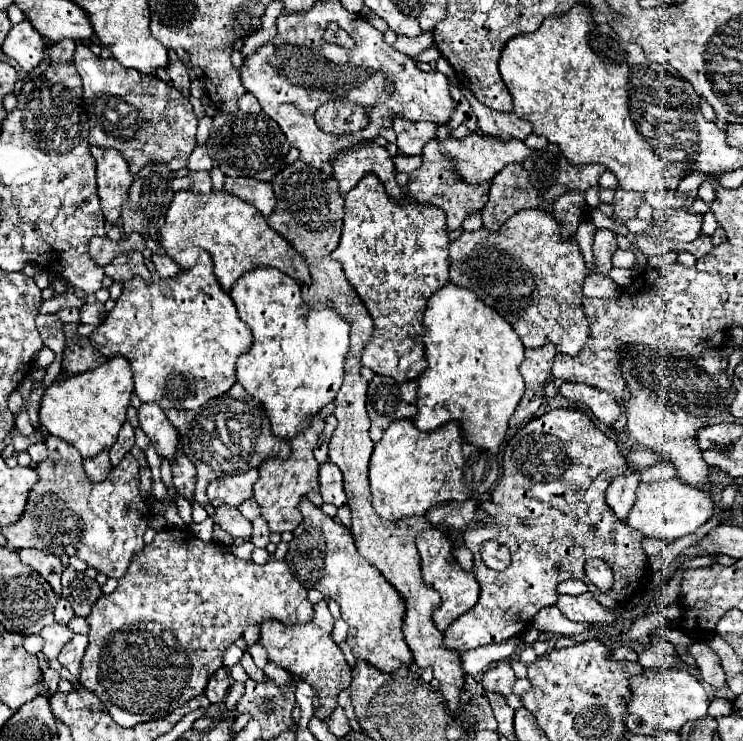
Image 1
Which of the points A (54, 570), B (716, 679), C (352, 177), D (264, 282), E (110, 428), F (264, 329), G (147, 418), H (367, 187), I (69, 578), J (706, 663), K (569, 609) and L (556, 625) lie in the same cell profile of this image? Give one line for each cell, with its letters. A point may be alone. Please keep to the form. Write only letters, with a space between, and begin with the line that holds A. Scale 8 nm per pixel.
A
B J
C
D F
E
G
H
I
K
L

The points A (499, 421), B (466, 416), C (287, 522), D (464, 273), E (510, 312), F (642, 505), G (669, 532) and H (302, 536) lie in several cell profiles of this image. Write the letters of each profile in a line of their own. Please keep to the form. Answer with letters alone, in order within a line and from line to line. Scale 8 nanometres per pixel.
A B
C
D E
F G
H

